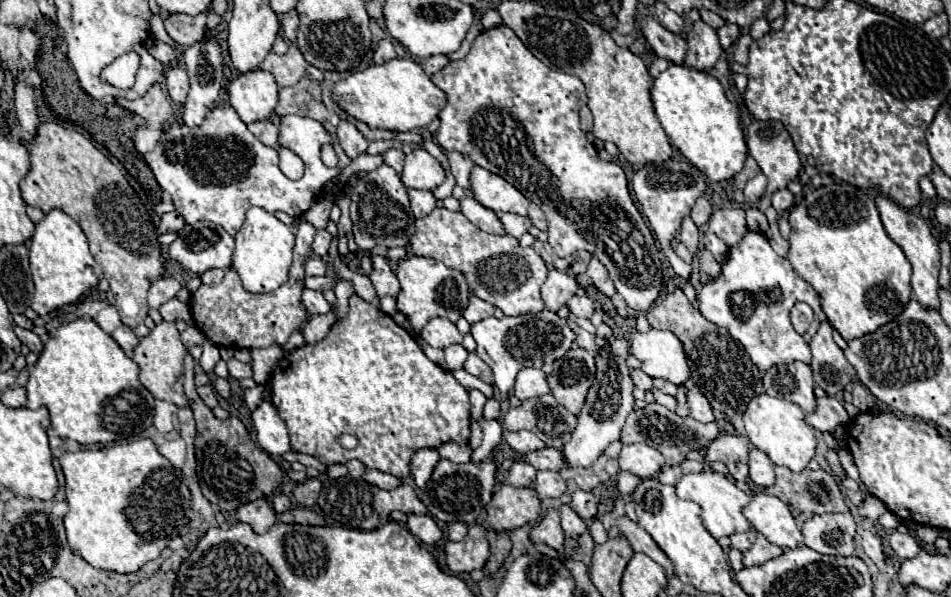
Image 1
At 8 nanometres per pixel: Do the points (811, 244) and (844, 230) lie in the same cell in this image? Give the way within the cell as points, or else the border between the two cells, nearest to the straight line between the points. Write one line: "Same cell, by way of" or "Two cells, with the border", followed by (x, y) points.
Same cell, by way of (828, 237)

